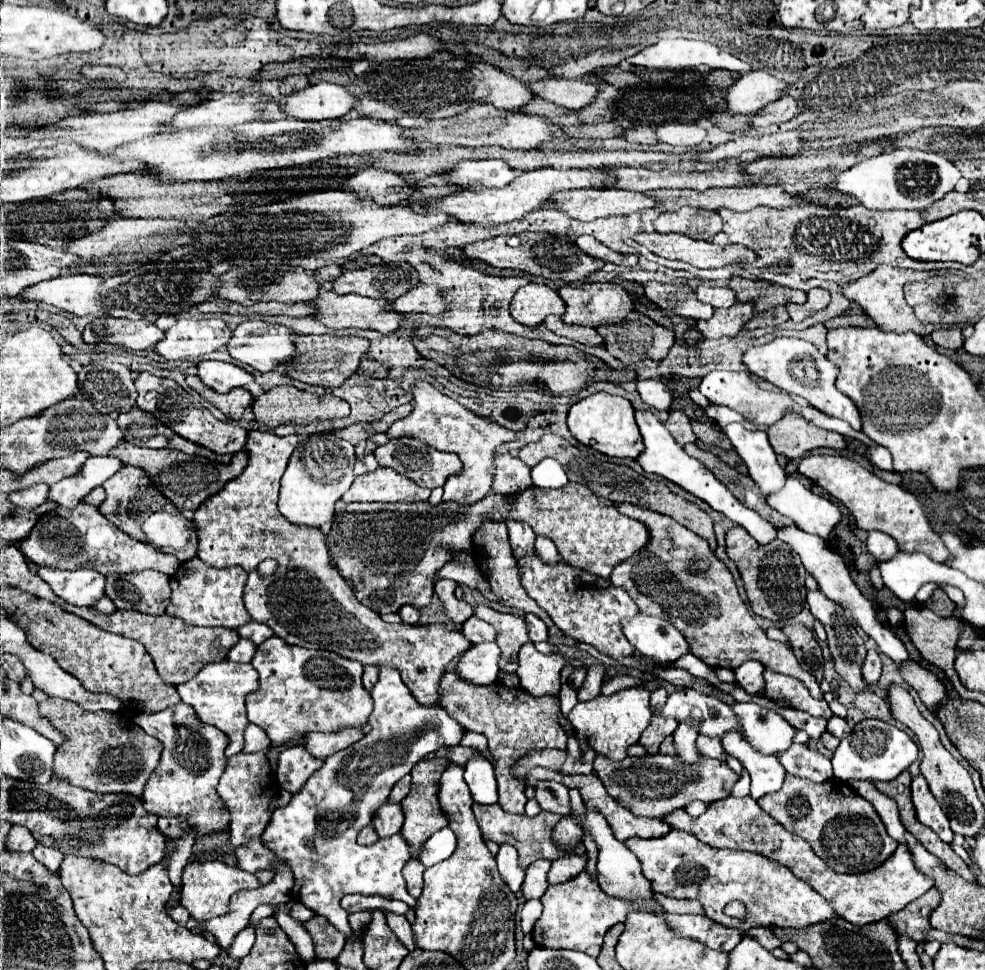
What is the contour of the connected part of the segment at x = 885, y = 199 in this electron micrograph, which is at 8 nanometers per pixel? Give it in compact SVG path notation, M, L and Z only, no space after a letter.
M890 149L876 157L862 159L848 171L840 173L828 187L844 195L856 197L860 205L870 211L896 211L912 209L922 211L946 193L954 191L960 171L940 153L928 153L920 149Z

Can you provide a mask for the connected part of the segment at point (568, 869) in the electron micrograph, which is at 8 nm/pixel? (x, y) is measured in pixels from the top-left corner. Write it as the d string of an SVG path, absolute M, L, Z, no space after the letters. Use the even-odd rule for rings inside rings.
M566 855L552 861L552 867L548 871L548 883L558 885L564 881L570 881L586 867L586 863L588 863L588 855L570 855L570 857Z

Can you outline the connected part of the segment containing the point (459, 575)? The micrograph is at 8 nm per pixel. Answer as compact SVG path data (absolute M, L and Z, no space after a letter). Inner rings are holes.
M446 563L442 569L436 571L434 581L440 579L452 579L460 585L468 585L468 587L476 587L476 579L478 579L480 571L472 565L458 565L458 563Z

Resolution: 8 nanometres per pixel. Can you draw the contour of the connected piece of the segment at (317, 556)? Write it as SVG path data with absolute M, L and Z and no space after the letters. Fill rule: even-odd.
M250 431L248 433L248 465L242 475L228 481L212 499L204 501L194 511L194 527L198 535L198 557L212 565L212 567L228 567L228 565L240 565L248 573L248 583L244 591L244 603L248 613L254 621L264 623L274 629L274 633L284 639L288 645L296 647L316 647L326 649L332 653L338 653L340 657L360 661L362 665L378 665L378 667L392 667L398 669L402 675L402 681L412 691L416 701L422 705L434 705L438 701L438 685L440 677L446 671L446 665L464 651L470 649L470 641L460 633L446 629L444 625L390 625L380 619L378 613L364 607L360 601L356 601L352 587L340 577L340 573L332 567L326 537L320 529L308 529L292 525L290 521L284 521L282 513L278 511L278 489L280 489L280 477L288 465L288 459L298 445L298 439L294 435L290 437L278 437L270 431ZM264 559L274 559L278 563L278 569L274 575L262 577L258 573L258 565Z

